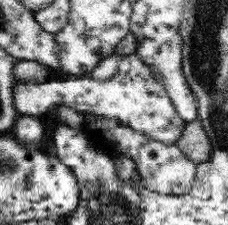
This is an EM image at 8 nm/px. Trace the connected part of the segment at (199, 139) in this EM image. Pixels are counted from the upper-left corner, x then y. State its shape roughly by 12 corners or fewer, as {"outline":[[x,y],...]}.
{"outline":[[200,120],[188,122],[178,148],[197,165],[211,155]]}

